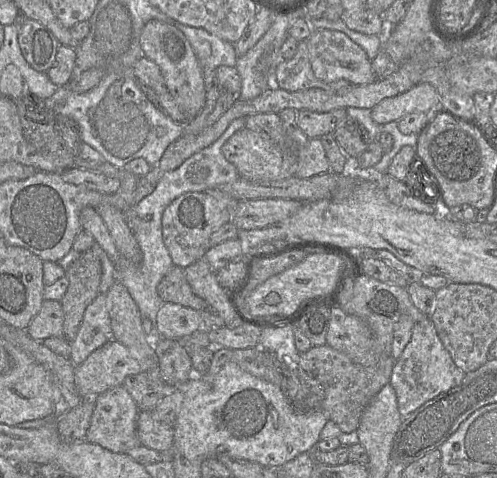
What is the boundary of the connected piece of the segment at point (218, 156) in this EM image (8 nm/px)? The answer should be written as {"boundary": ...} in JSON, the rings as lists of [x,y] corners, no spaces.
{"boundary":[[[241,117],[232,121],[212,144],[187,158],[178,168],[166,172],[157,183],[154,191],[132,206],[132,217],[128,218],[128,225],[143,255],[142,263],[139,266],[133,265],[121,256],[115,266],[107,253],[97,243],[92,247],[93,253],[99,258],[102,265],[100,293],[107,293],[116,280],[123,284],[135,301],[141,317],[148,318],[151,321],[152,331],[148,336],[154,345],[161,338],[157,330],[156,318],[158,311],[164,304],[164,301],[158,295],[157,287],[174,266],[163,241],[163,212],[172,201],[184,193],[216,189],[225,184],[233,183],[239,178],[236,167],[224,157],[222,147],[235,132],[245,127],[244,119],[245,117]]]}

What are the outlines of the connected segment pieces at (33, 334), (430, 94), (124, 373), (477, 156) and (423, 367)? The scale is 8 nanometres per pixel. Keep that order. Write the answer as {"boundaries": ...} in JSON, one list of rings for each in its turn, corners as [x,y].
{"boundaries":[[[[44,300],[39,313],[27,328],[29,336],[39,342],[51,337],[64,337],[63,309],[60,301]]],[[[420,82],[404,93],[381,100],[371,109],[371,116],[377,124],[386,124],[399,121],[407,114],[422,112],[428,114],[427,121],[441,109],[435,88],[427,82]]],[[[112,339],[75,367],[74,380],[80,395],[84,399],[92,399],[121,386],[127,376],[140,372],[144,372],[144,364],[128,347]]],[[[446,130],[430,145],[430,155],[436,168],[447,178],[467,181],[474,177],[481,165],[481,151],[477,142],[462,130]]],[[[428,318],[414,324],[410,342],[394,362],[389,384],[396,392],[398,410],[404,418],[427,401],[457,386],[464,375],[465,373],[453,362]]]]}

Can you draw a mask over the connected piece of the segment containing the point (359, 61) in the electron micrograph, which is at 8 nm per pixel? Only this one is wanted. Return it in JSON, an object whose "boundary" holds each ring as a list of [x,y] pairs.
{"boundary":[[[328,29],[313,30],[306,43],[310,65],[318,79],[326,83],[346,80],[353,85],[370,84],[377,80],[372,70],[372,61],[345,33]]]}

